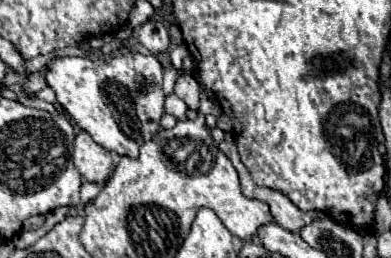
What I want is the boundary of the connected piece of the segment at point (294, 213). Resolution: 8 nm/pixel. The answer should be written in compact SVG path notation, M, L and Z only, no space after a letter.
M222 141L220 145L220 151L232 161L238 177L240 177L240 187L242 187L242 193L248 197L248 199L258 199L258 201L264 201L268 207L270 207L270 215L274 217L274 221L292 231L292 233L298 233L302 227L310 225L314 219L322 219L324 215L318 213L318 211L300 211L284 193L280 191L274 191L274 189L268 189L268 187L258 187L252 179L250 179L250 173L246 171L246 167L242 165L240 161L240 155L234 147L234 143L230 141Z

